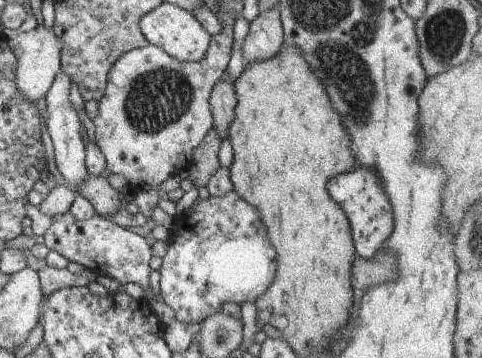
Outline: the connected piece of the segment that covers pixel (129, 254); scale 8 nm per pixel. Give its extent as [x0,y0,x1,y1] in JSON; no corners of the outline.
[44,212,176,330]

